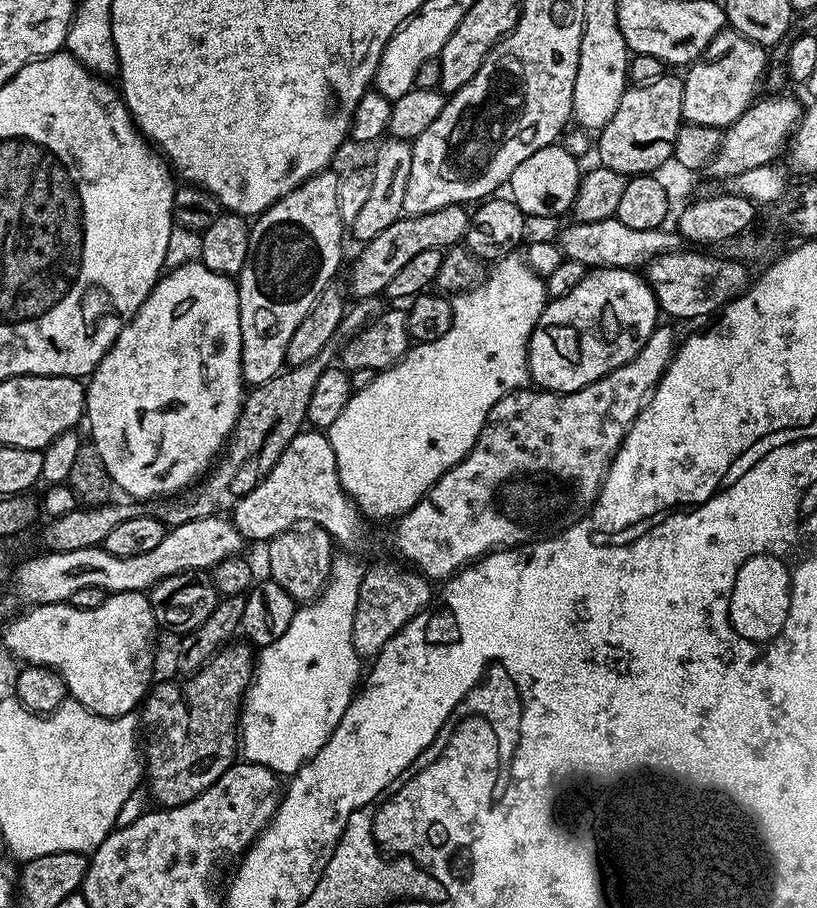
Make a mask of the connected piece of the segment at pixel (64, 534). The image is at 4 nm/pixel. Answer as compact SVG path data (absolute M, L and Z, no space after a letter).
M380 296L349 303L342 322L338 322L338 330L334 330L334 338L326 342L326 346L322 346L318 358L310 358L310 362L304 362L302 366L285 367L283 372L270 378L270 382L255 385L244 397L244 407L240 411L236 429L233 430L222 455L215 461L214 467L199 487L193 486L179 498L168 498L163 502L107 502L100 507L77 506L70 514L62 514L47 521L43 547L49 552L95 548L103 545L106 534L110 534L110 530L114 530L118 522L135 516L155 516L165 526L175 526L198 518L231 513L239 500L260 484L264 475L278 462L282 450L286 450L286 446L290 446L292 439L305 427L310 394L313 393L319 376L337 363L338 353L349 340L354 339L385 311L386 304Z

